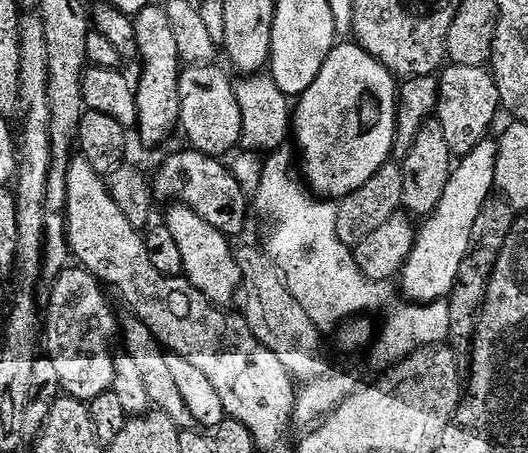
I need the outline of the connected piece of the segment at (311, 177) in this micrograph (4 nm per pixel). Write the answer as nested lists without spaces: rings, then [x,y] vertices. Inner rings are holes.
[[[357,43],[335,44],[315,81],[299,96],[292,115],[302,175],[317,196],[341,199],[350,195],[391,160],[398,88],[394,73]]]

